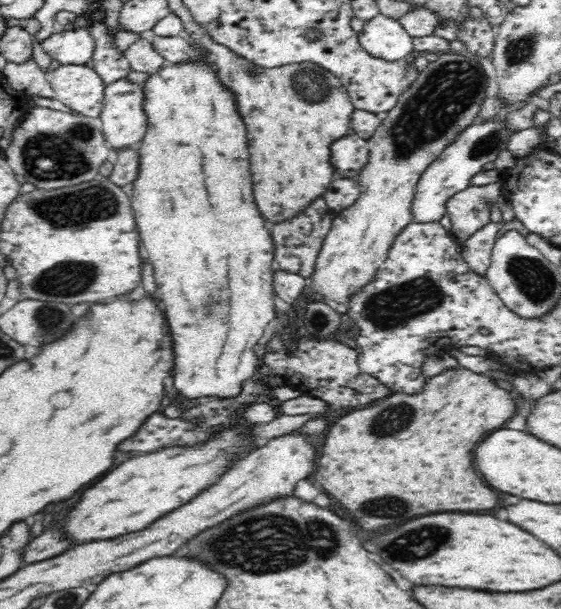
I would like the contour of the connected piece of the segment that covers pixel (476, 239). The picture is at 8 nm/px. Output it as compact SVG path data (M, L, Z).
M499 218L480 226L468 239L461 242L461 256L475 273L485 277L491 262L496 233L504 224Z

